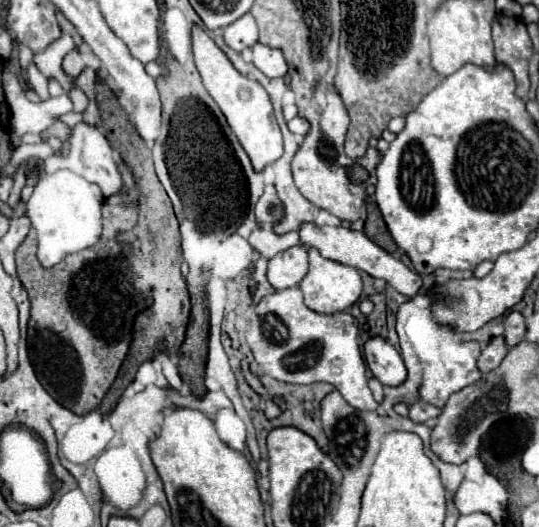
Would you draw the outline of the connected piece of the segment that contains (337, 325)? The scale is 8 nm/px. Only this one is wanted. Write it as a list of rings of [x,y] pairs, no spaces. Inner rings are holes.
[[[287,288],[263,296],[261,302],[255,304],[247,326],[247,344],[253,350],[257,364],[275,380],[291,384],[331,382],[353,408],[375,410],[377,402],[367,386],[367,368],[357,334],[359,326],[351,314],[339,312],[333,316],[321,316],[303,304],[303,292],[299,288]],[[311,344],[321,344],[321,358],[295,358]]]

